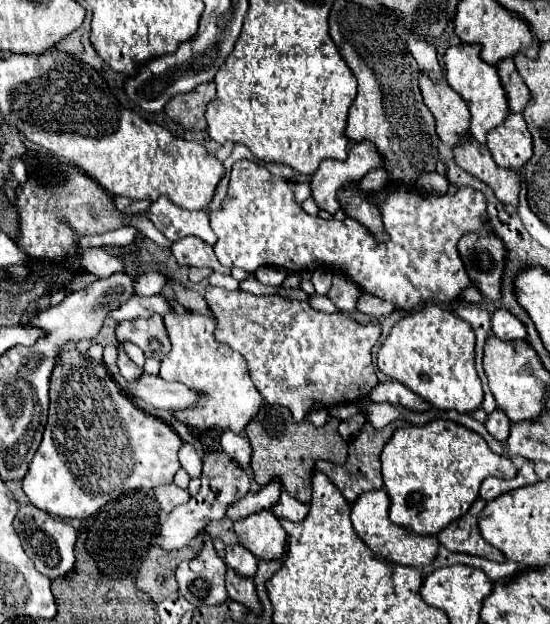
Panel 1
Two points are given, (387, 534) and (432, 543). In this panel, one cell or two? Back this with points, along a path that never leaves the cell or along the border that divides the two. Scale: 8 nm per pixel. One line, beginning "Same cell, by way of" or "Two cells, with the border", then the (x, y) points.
Same cell, by way of (409, 541)

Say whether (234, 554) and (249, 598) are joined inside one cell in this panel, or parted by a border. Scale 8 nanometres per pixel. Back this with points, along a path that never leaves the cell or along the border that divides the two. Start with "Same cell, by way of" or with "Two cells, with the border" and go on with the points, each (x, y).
Two cells, with the border (228, 566), (232, 567), (241, 577), (253, 578)

